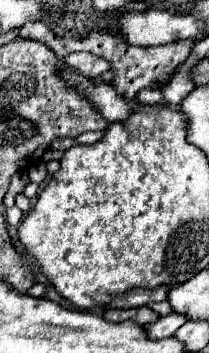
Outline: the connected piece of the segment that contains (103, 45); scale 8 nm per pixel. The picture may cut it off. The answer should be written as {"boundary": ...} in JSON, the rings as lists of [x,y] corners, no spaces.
{"boundary":[[[36,21],[36,23],[28,23],[20,29],[20,37],[30,37],[36,41],[46,43],[59,61],[64,61],[64,58],[74,51],[90,51],[94,55],[100,55],[104,59],[110,61],[112,69],[116,71],[116,77],[112,81],[112,85],[126,97],[126,99],[134,99],[134,95],[138,95],[138,91],[142,89],[164,89],[168,85],[168,81],[172,79],[176,67],[180,63],[184,63],[184,59],[188,57],[190,49],[192,49],[192,41],[178,41],[178,43],[170,43],[170,45],[160,45],[160,47],[140,47],[136,49],[134,45],[126,43],[120,35],[112,35],[106,33],[102,29],[94,29],[90,31],[90,35],[86,39],[58,39],[44,23]]]}

